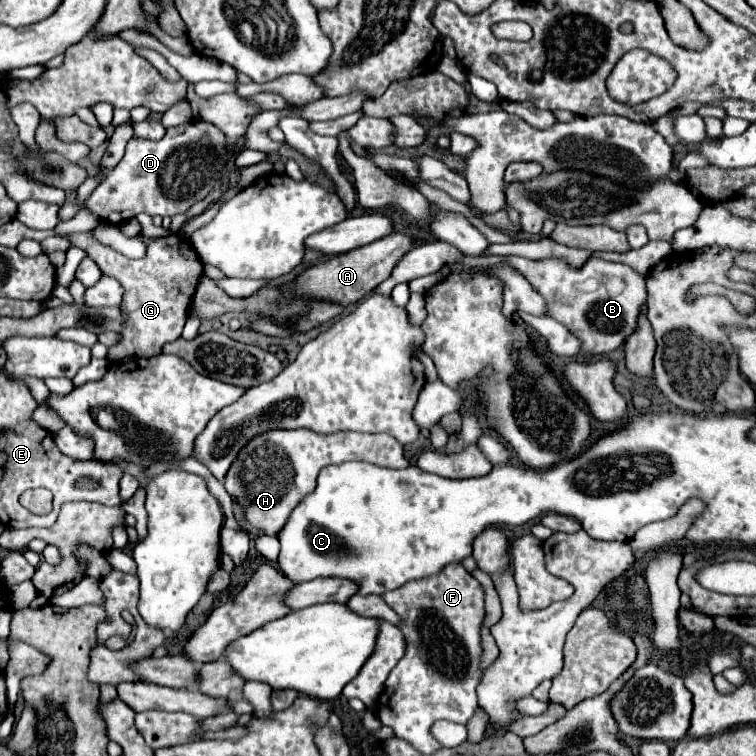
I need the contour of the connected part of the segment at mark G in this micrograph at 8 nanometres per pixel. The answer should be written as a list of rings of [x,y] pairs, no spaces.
[[[88,232],[70,234],[68,238],[72,246],[82,248],[100,266],[104,276],[116,278],[124,288],[124,296],[120,302],[122,312],[120,340],[109,348],[107,354],[109,362],[116,364],[120,360],[136,356],[146,358],[158,356],[164,344],[174,342],[182,334],[190,298],[202,276],[202,262],[194,252],[190,240],[186,240],[182,234],[174,234],[168,238],[150,238],[146,256],[140,260],[130,260],[124,254],[102,246],[100,242],[90,238]]]

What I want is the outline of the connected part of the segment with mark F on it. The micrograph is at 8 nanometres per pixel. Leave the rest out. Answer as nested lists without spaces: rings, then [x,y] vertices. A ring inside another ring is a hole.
[[[450,564],[450,566],[446,566],[446,568],[442,570],[442,574],[434,576],[434,578],[422,578],[422,580],[418,580],[418,582],[408,582],[406,586],[400,586],[398,590],[390,590],[390,592],[382,594],[382,600],[400,616],[400,626],[398,626],[398,628],[402,630],[402,634],[404,634],[404,638],[406,638],[406,654],[404,654],[402,660],[394,666],[394,670],[392,670],[390,676],[388,676],[388,680],[384,682],[384,692],[382,692],[382,696],[380,696],[380,710],[378,710],[380,722],[382,722],[384,726],[392,728],[396,738],[406,740],[406,742],[412,744],[418,752],[422,752],[422,754],[434,754],[434,752],[440,750],[442,746],[440,746],[440,742],[438,742],[438,740],[434,738],[434,734],[432,734],[432,724],[438,722],[438,720],[450,720],[450,722],[456,722],[456,724],[466,724],[466,722],[474,716],[474,712],[478,710],[476,688],[478,688],[478,684],[480,684],[480,680],[482,680],[482,674],[484,674],[484,668],[480,666],[482,652],[484,652],[484,650],[482,650],[482,626],[484,626],[484,616],[486,616],[486,608],[484,608],[484,588],[482,588],[482,584],[480,584],[476,578],[472,578],[472,576],[462,568],[462,564]]]

